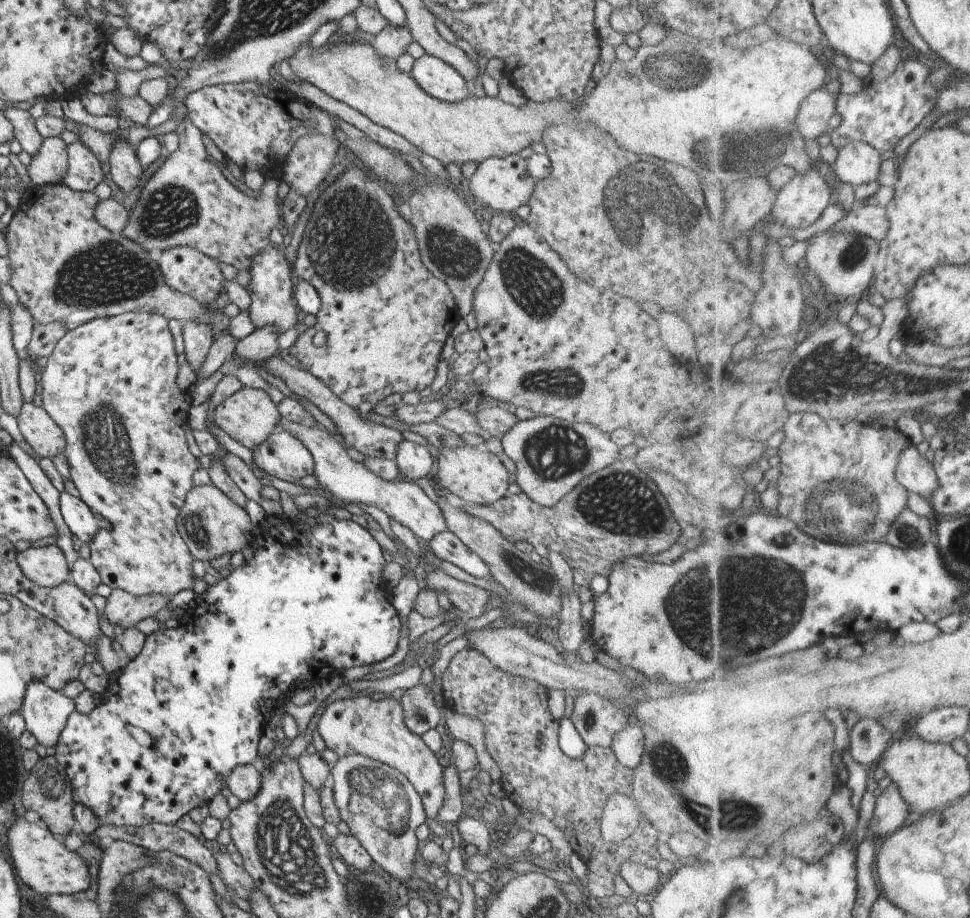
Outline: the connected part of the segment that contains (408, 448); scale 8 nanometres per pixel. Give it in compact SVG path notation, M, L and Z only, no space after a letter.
M407 440L398 444L394 460L398 471L405 480L417 480L431 472L433 450Z

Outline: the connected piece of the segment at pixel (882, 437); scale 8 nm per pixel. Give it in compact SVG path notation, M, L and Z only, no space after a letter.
M793 413L785 423L784 441L779 447L779 457L781 460L781 472L777 479L777 490L780 498L778 499L777 512L792 521L795 521L804 531L819 537L824 541L834 543L866 543L886 541L886 534L890 526L897 520L903 509L907 508L907 498L909 491L906 486L898 481L896 470L898 469L899 455L903 447L910 444L909 440L900 431L882 428L873 424L865 424L861 420L854 419L824 419L815 413Z

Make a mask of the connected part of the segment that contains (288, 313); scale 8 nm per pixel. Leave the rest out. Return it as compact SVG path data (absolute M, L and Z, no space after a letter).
M267 250L257 253L252 258L250 268L247 270L251 276L251 284L246 288L250 295L251 304L249 309L250 320L254 324L255 329L273 324L278 328L278 334L287 328L291 328L296 322L294 298L291 298L291 292L294 289L291 286L291 278L289 277L289 266L283 257L282 250Z

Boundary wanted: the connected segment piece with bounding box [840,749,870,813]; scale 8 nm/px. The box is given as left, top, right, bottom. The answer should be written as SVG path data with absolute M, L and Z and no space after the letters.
M842 750L841 762L847 771L847 786L852 792L851 806L857 811L861 810L861 800L867 792L869 784L870 766L854 757L853 751Z

